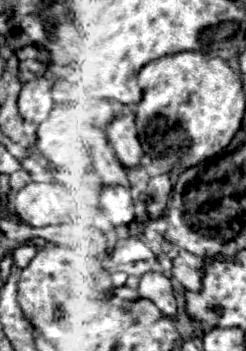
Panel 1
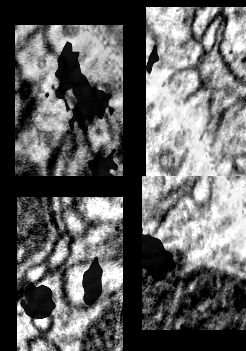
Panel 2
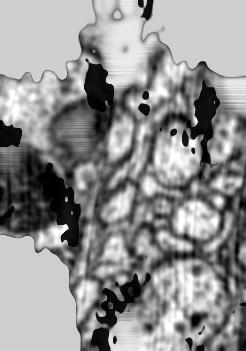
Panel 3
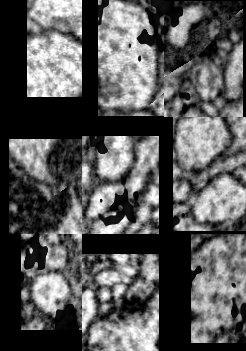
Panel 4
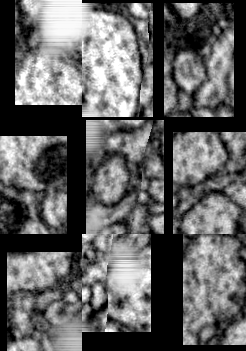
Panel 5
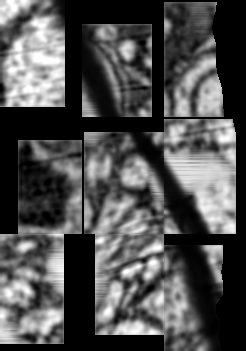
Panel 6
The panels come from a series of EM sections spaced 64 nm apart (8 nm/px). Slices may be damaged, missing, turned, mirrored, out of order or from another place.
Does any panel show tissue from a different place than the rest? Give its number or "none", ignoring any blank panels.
2

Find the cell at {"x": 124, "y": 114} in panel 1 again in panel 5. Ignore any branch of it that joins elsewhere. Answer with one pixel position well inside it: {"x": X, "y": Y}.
{"x": 111, "y": 181}

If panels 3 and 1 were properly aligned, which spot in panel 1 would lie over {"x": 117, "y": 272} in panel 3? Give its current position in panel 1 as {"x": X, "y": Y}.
{"x": 125, "y": 275}

